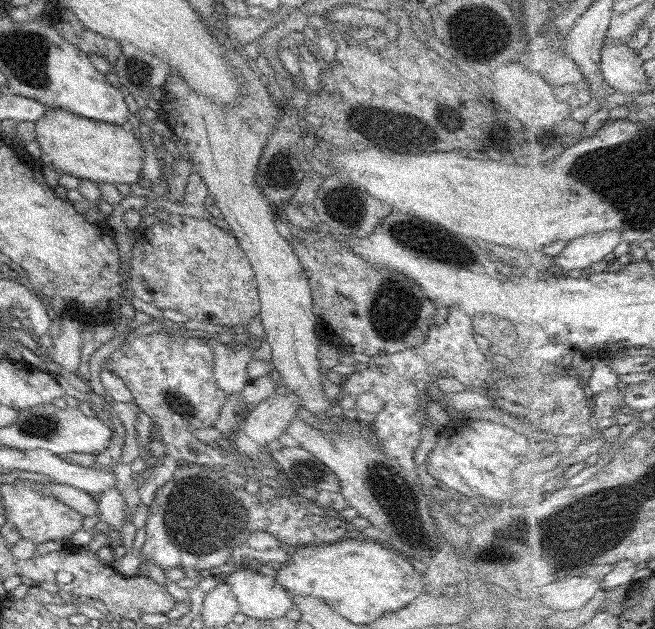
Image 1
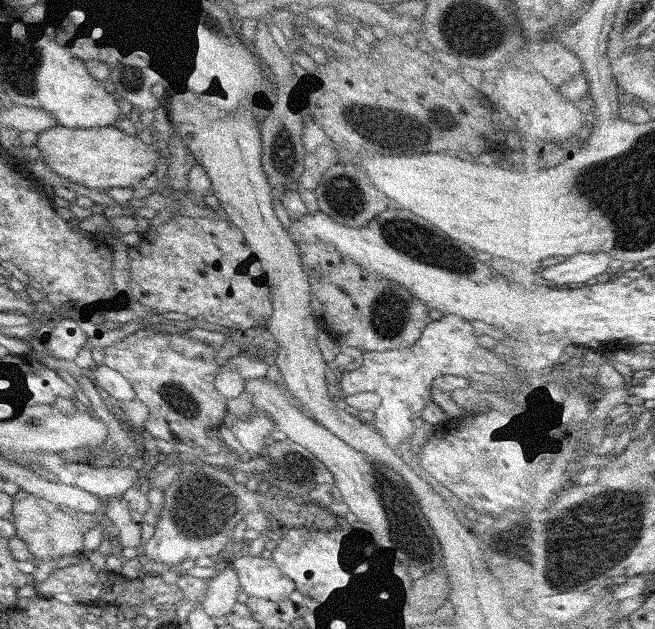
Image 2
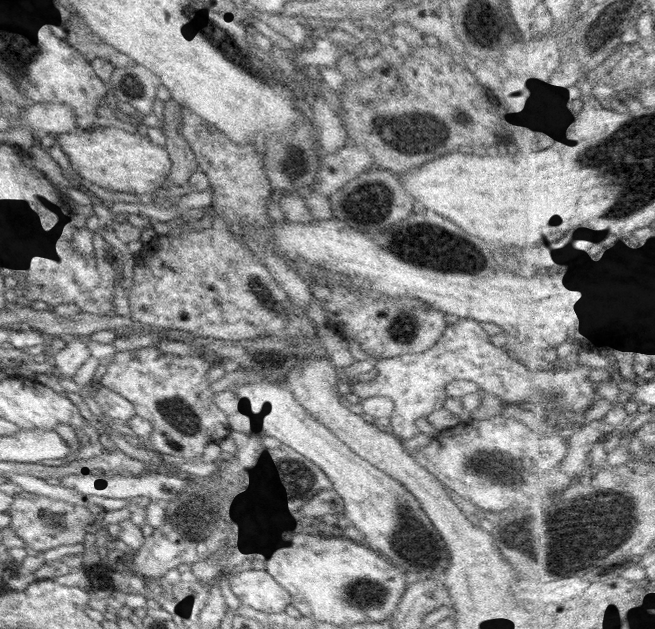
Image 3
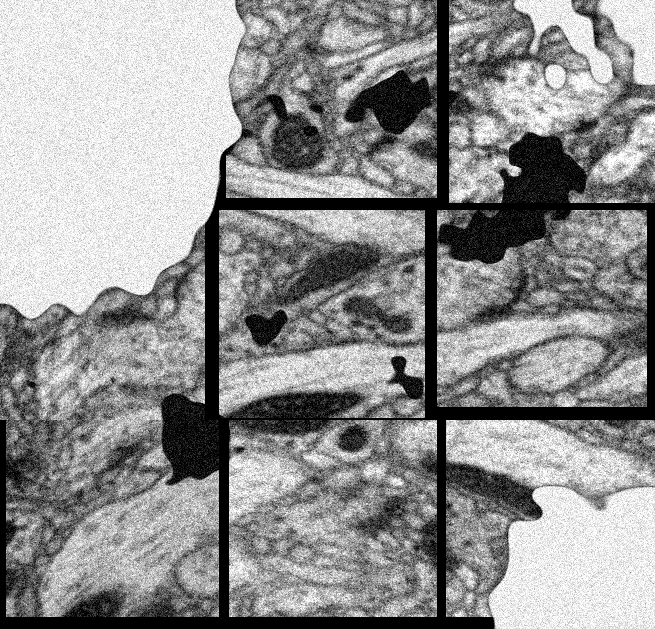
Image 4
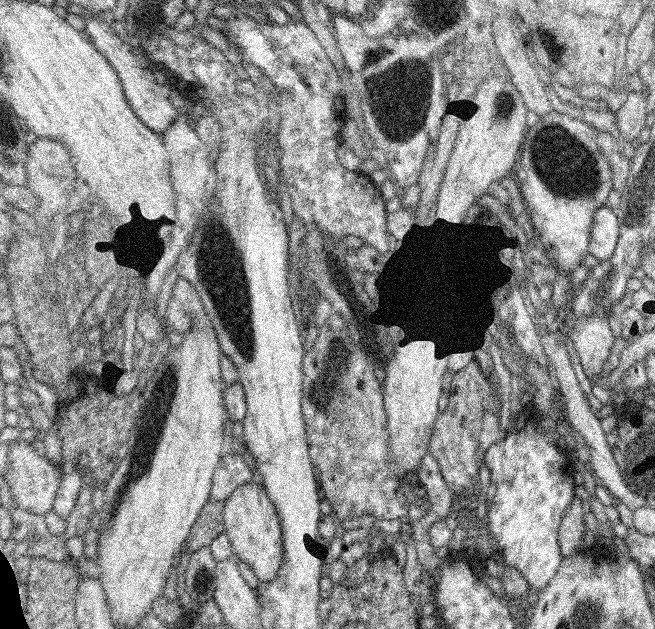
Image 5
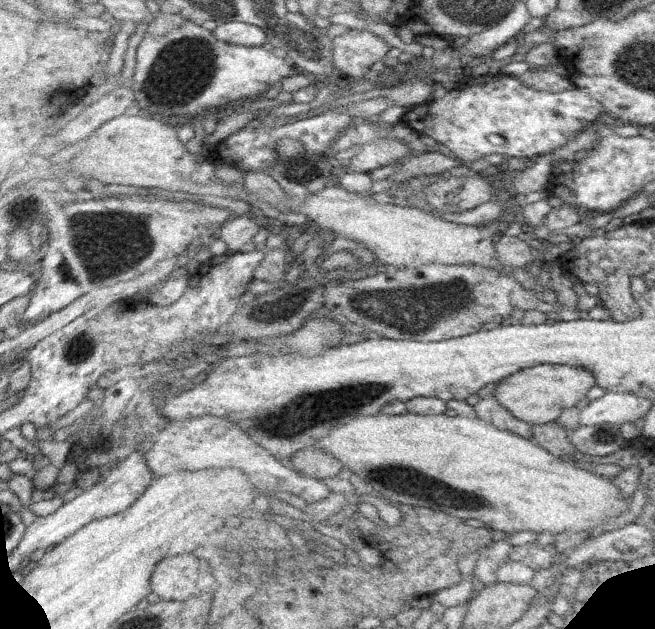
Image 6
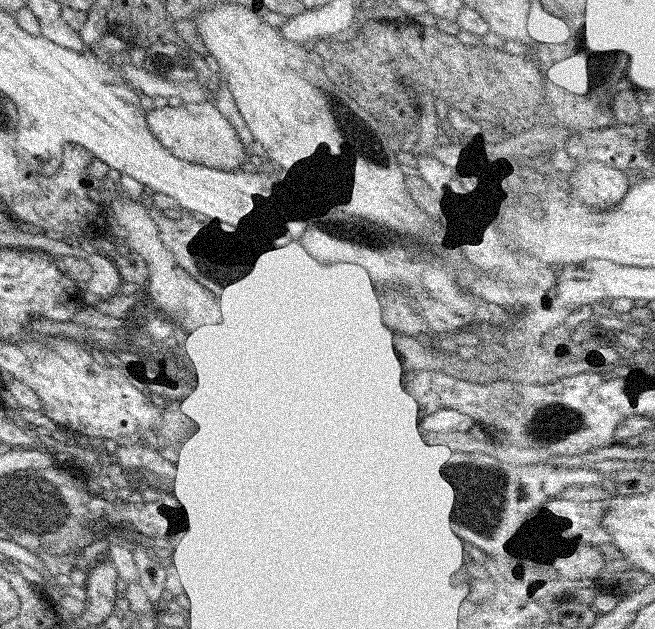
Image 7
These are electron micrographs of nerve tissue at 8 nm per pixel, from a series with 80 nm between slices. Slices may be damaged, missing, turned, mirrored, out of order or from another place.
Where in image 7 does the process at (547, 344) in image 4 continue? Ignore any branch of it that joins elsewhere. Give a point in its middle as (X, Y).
(196, 133)

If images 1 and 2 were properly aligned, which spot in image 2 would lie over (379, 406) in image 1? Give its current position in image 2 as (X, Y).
(374, 403)

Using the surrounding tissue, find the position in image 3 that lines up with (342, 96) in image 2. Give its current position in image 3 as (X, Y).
(363, 102)

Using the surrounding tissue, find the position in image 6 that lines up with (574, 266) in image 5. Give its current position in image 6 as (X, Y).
(276, 65)

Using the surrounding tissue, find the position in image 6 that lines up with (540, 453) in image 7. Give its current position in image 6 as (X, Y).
(74, 315)

